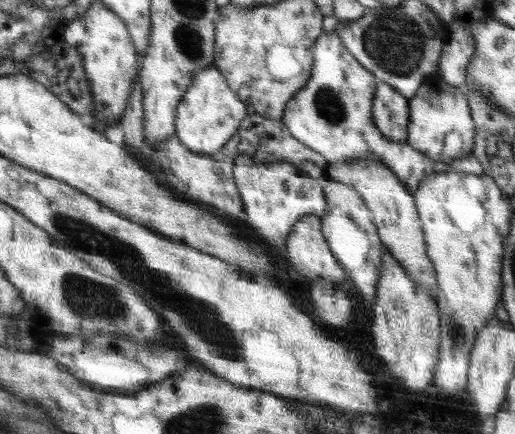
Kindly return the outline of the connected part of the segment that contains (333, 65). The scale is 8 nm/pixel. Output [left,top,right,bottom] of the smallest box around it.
[281,31,483,195]

